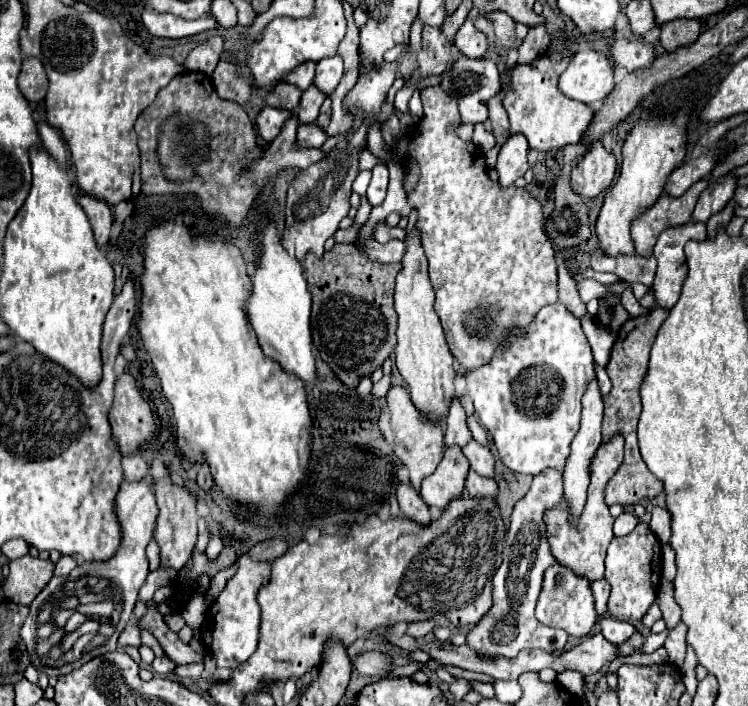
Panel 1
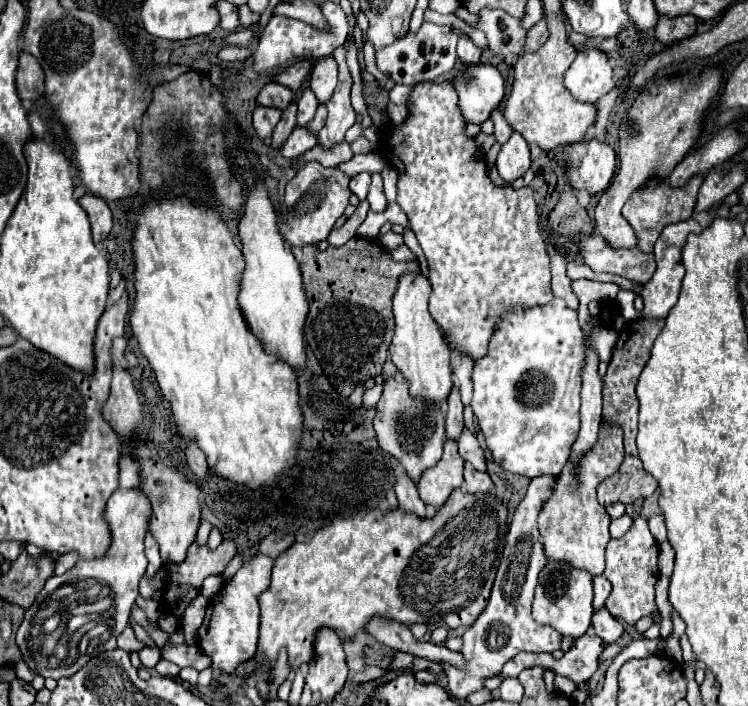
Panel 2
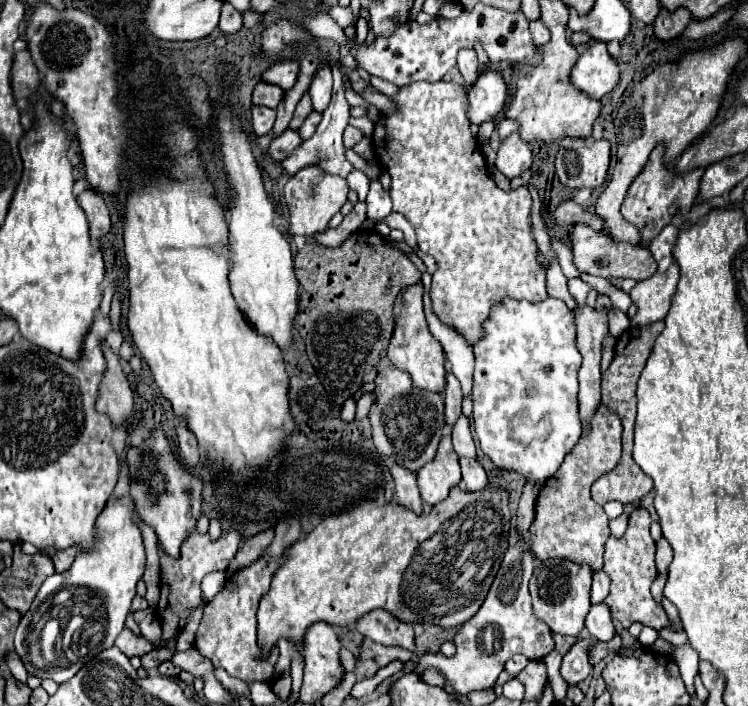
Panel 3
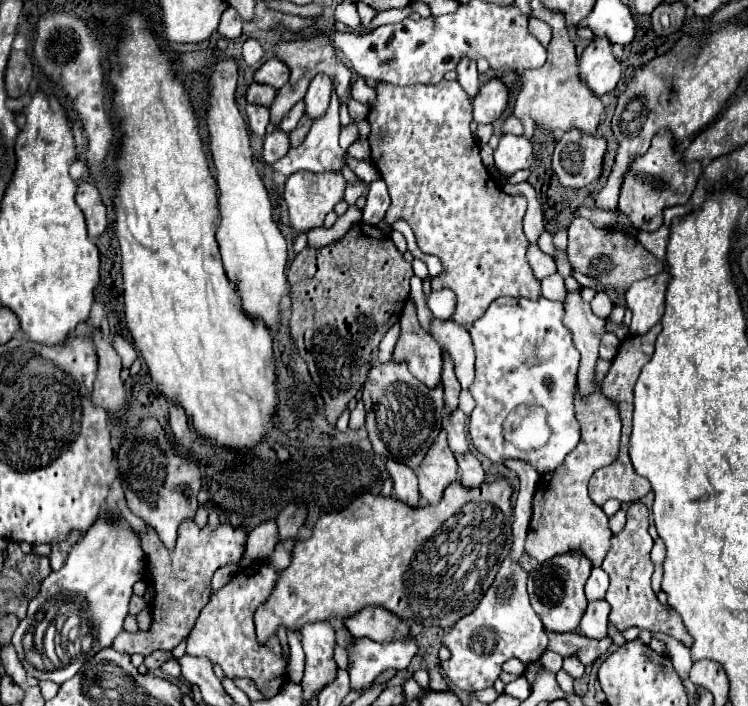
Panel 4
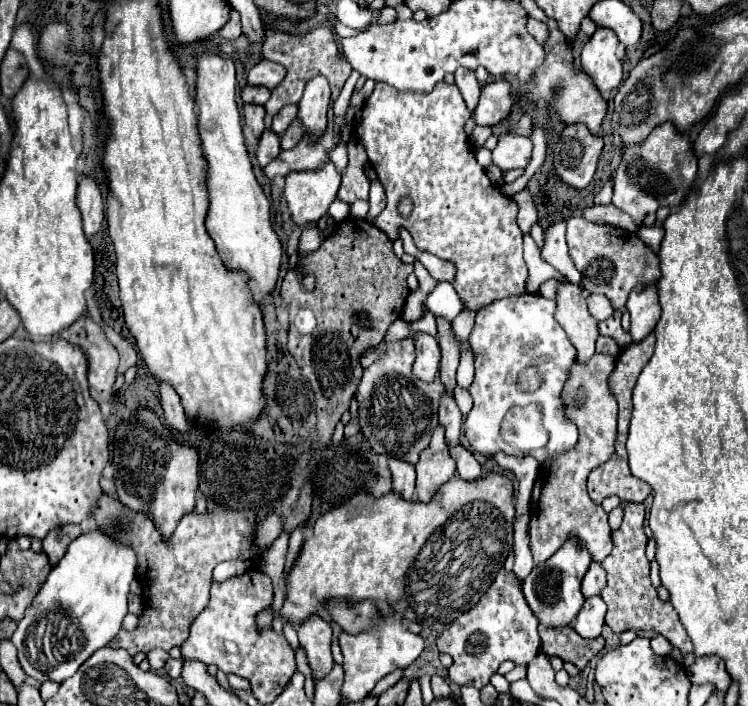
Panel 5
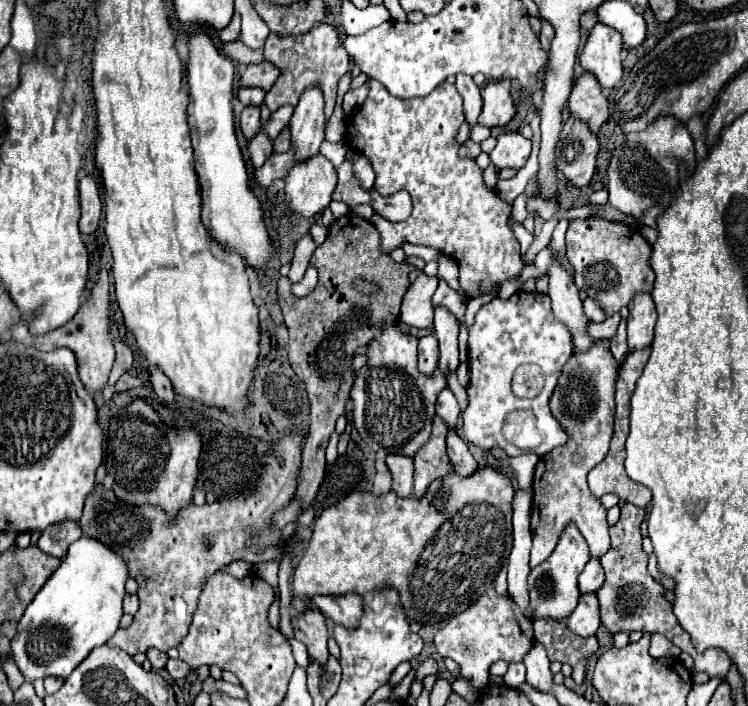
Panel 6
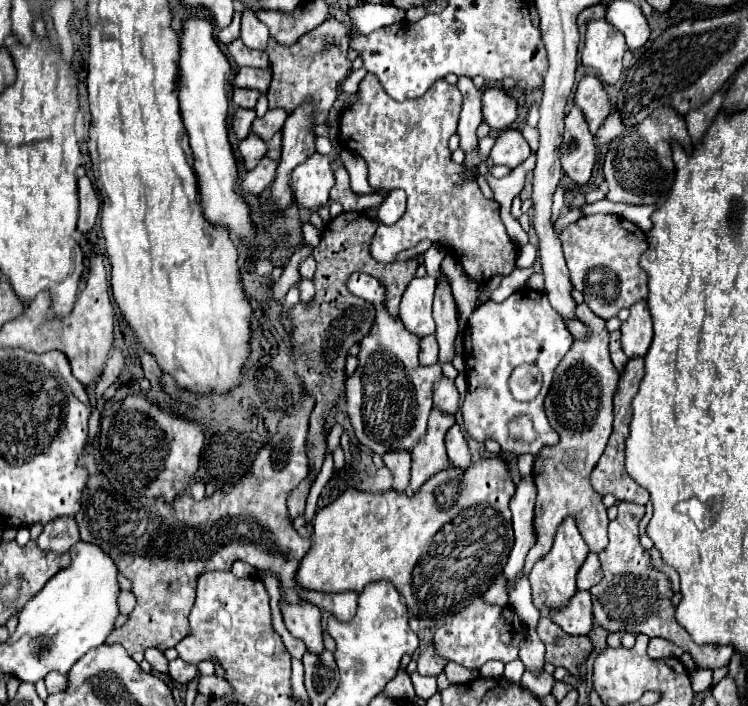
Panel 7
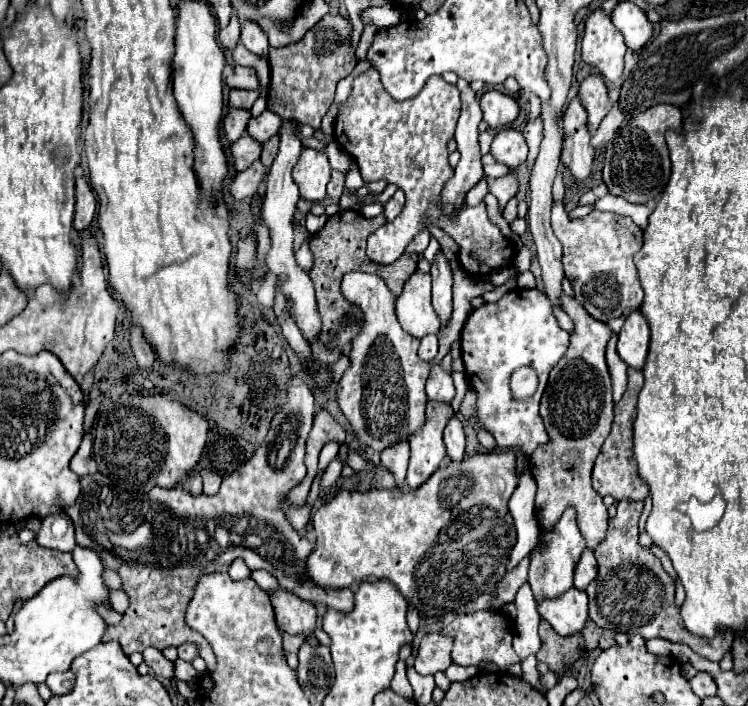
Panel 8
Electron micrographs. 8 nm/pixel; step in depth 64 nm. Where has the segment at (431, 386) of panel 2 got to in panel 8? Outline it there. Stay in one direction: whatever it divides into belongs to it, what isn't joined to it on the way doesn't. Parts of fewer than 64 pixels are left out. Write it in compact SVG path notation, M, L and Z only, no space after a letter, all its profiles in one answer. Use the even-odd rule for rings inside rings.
M432 334L432 336L424 336L422 340L420 340L420 348L418 348L418 356L424 360L424 362L428 362L428 360L432 360L434 356L436 356L436 352L438 352L438 338Z

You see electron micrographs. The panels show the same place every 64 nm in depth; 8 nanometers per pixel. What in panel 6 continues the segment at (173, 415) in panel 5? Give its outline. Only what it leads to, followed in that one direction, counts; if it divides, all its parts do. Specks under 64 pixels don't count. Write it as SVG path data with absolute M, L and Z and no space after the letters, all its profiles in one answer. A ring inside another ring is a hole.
M148 366L148 374L150 374L150 384L156 392L156 396L166 402L166 404L172 404L174 408L174 390L172 390L172 382L164 376L164 372L160 372L158 368L154 366Z

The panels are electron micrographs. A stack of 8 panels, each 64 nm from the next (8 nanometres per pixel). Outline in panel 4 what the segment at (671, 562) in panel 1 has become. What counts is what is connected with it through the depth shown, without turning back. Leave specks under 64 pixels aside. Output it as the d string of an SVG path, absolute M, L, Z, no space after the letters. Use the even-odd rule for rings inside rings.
M661 538L654 540L652 550L650 552L650 559L655 565L661 565L664 562L666 554L666 547Z

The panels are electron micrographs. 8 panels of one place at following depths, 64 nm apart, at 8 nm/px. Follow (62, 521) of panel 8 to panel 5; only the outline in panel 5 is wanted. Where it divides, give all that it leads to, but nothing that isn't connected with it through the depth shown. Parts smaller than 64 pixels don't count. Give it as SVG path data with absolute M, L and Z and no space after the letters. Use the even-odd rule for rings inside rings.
M66 524L64 528L56 528L52 532L48 532L48 536L42 540L42 550L48 554L52 566L58 564L58 560L64 556L68 544L72 540L76 540L82 534L78 524Z

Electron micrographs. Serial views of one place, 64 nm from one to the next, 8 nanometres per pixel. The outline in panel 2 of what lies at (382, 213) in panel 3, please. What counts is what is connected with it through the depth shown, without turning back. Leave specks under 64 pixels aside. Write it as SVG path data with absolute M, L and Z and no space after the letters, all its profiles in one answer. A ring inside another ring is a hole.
M372 174L372 184L370 184L366 200L370 202L372 212L384 212L388 208L388 202L386 202L386 196L384 196L384 190L382 190L380 174Z

